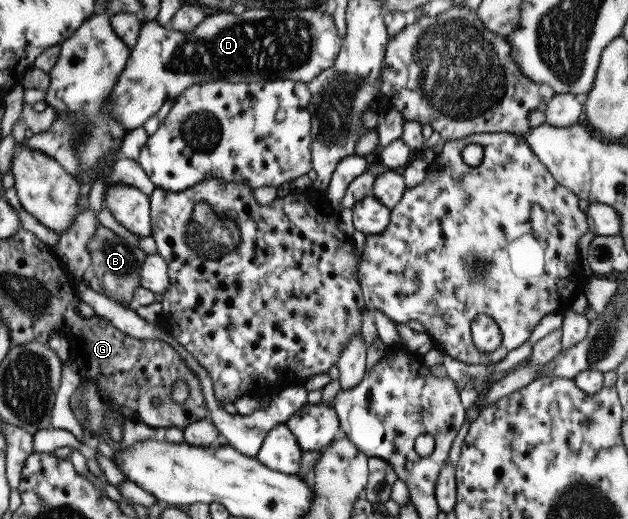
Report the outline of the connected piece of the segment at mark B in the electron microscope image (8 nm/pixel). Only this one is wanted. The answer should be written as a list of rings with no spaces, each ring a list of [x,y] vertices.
[[[96,223],[94,232],[90,238],[87,238],[85,247],[90,257],[89,268],[103,288],[102,294],[114,302],[128,304],[134,289],[139,286],[138,271],[146,254],[142,253],[136,245],[128,244],[123,238],[100,223]]]

